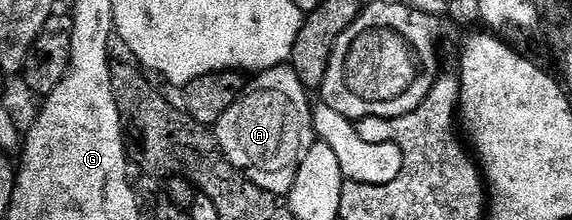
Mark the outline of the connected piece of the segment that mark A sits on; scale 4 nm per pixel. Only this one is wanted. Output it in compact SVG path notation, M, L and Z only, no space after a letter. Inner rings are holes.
M283 65L260 71L216 125L216 138L227 161L248 181L279 197L289 196L300 161L308 157L308 149L316 141L312 102L306 95L308 89L293 67Z

